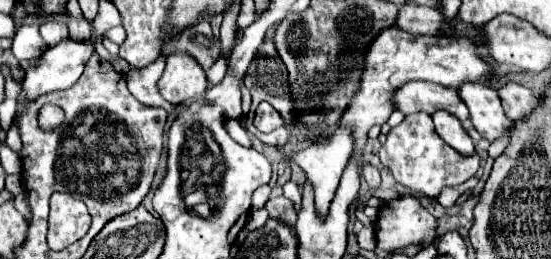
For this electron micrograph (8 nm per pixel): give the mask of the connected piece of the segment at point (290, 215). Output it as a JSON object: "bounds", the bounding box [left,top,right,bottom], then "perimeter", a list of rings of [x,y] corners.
{"bounds":[265,196,297,230],"perimeter":[[[281,196],[281,198],[269,200],[269,202],[265,204],[265,208],[267,208],[267,212],[269,212],[269,218],[279,220],[281,224],[285,224],[285,226],[289,226],[291,230],[295,230],[297,210],[295,210],[295,206],[293,206],[293,202],[291,202],[289,198]]]}

